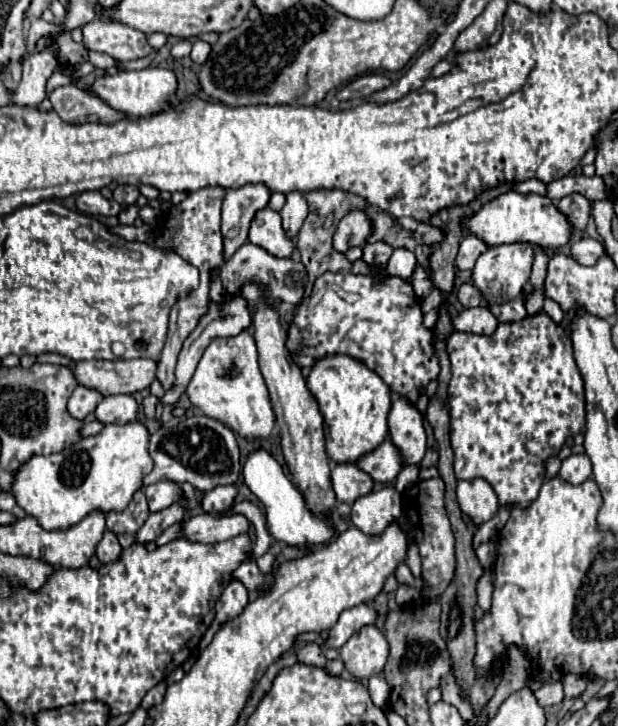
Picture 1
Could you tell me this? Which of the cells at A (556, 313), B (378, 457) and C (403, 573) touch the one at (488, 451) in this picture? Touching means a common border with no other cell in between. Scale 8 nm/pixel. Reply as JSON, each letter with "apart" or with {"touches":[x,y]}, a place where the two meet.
{"A":{"touches":[551,319]},"B":"apart","C":"apart"}

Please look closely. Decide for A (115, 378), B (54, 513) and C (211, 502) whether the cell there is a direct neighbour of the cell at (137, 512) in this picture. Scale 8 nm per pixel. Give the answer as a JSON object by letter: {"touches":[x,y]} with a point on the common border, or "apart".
{"A":"apart","B":{"touches":[128,504]},"C":"apart"}

